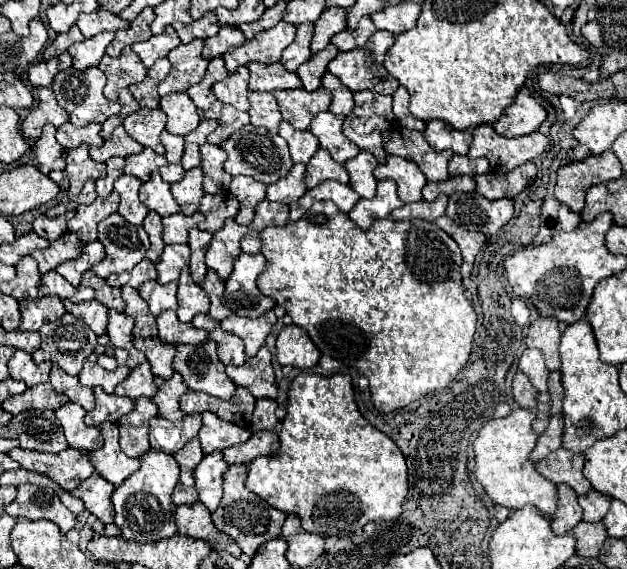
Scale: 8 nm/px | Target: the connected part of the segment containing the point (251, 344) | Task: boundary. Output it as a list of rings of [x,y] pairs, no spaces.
[[[268,310],[266,314],[262,314],[260,318],[254,318],[254,320],[232,314],[226,320],[222,320],[220,324],[226,332],[234,332],[236,336],[240,336],[246,344],[246,358],[254,358],[256,352],[264,346],[264,340],[270,334],[272,326],[276,324],[276,314],[274,314],[274,310]]]

